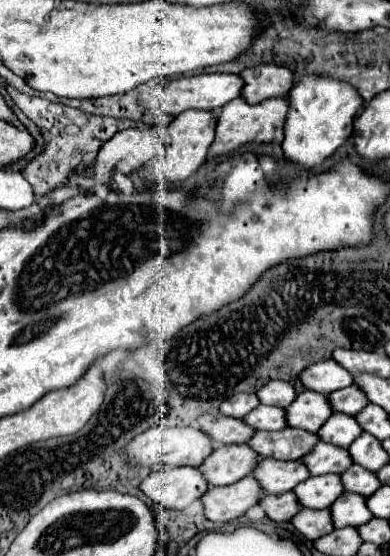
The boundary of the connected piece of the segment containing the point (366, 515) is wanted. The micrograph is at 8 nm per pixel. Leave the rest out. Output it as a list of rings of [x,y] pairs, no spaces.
[[[342,493],[336,503],[330,507],[332,523],[336,529],[340,527],[360,527],[372,519],[372,513],[366,507],[366,499],[362,495]]]

